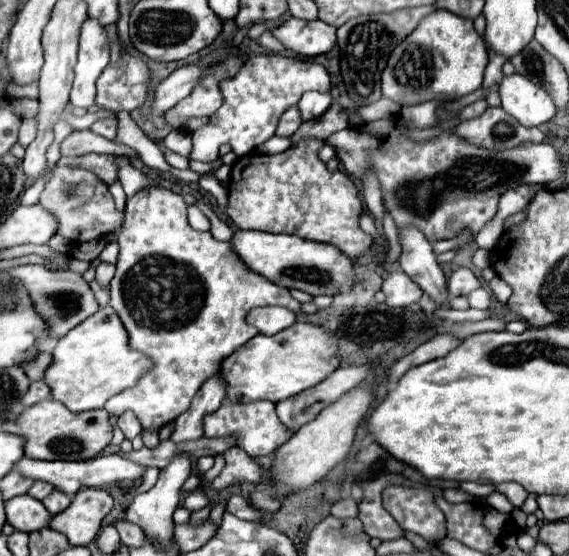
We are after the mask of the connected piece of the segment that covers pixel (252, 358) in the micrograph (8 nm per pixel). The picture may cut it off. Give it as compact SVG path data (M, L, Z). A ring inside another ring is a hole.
M293 324L273 336L257 334L219 364L219 378L225 382L225 398L233 404L257 400L287 400L329 376L337 368L335 342L323 326Z

